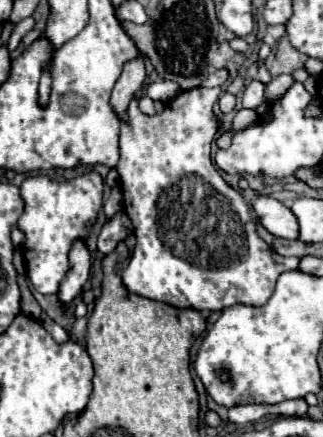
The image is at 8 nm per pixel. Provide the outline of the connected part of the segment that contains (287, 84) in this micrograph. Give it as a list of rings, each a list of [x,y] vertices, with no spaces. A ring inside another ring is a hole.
[[[281,74],[275,80],[271,80],[265,88],[265,102],[275,102],[275,100],[283,98],[283,94],[291,88],[293,82],[295,82],[295,78],[291,74]]]

